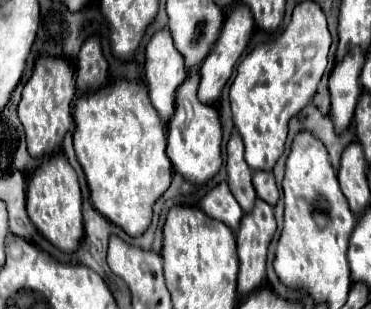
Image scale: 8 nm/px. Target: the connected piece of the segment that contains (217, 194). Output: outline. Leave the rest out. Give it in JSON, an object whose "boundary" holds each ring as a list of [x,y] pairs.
{"boundary":[[[219,183],[213,187],[203,199],[201,199],[201,209],[211,217],[221,223],[225,223],[231,231],[237,231],[239,221],[243,217],[243,209],[239,207],[237,199],[229,191],[227,183]]]}

